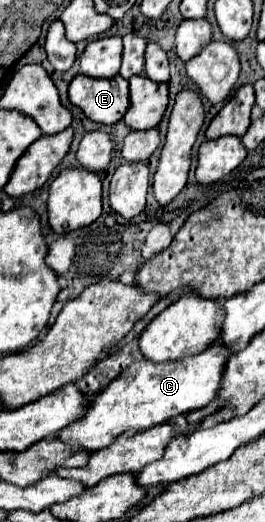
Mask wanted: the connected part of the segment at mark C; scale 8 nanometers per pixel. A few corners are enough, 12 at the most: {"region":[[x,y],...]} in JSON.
{"region":[[229,355],[135,361],[57,433],[99,451],[215,399]]}

